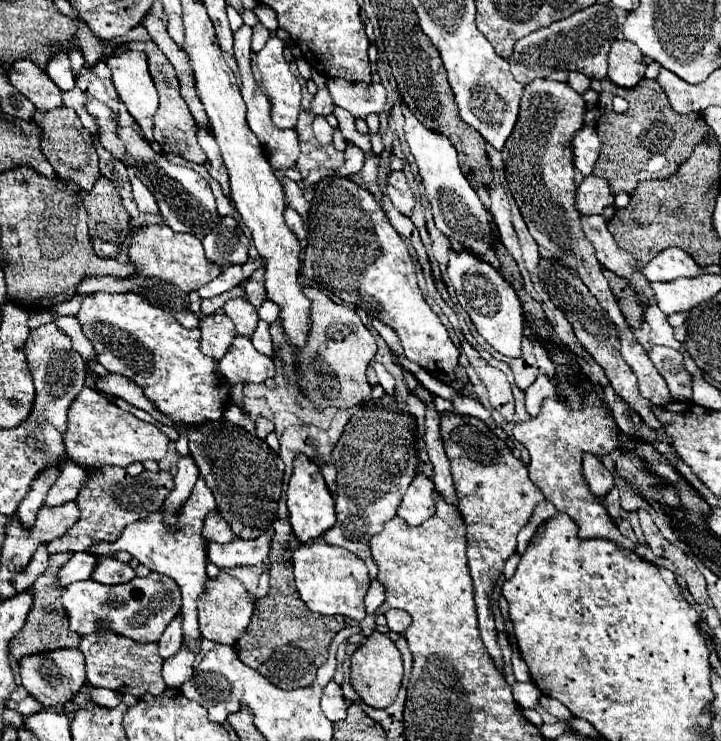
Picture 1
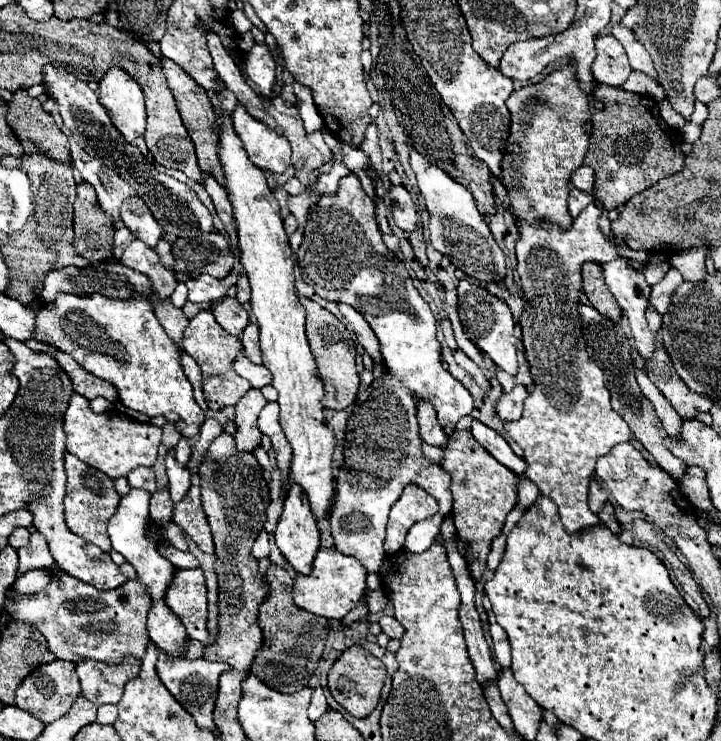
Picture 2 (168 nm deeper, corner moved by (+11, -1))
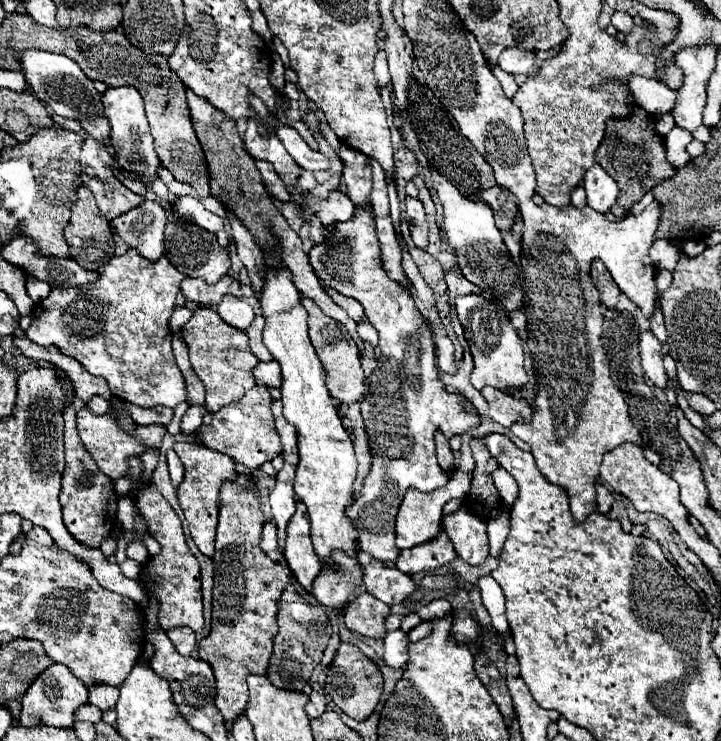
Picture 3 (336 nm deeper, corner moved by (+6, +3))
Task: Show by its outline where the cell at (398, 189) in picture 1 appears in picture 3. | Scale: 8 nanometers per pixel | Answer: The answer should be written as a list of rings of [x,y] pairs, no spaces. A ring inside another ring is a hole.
[[[405,198],[405,218],[409,222],[409,230],[411,230],[411,238],[415,242],[417,248],[425,248],[427,246],[427,216],[423,210],[423,204],[419,198]]]

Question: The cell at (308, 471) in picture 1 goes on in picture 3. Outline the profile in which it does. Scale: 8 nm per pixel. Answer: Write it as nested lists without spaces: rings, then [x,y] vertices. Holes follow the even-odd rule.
[[[297,502],[297,510],[287,526],[287,540],[285,540],[283,554],[297,582],[307,592],[311,592],[311,584],[323,564],[317,558],[317,552],[311,544],[311,524],[309,524],[307,508],[303,502]]]

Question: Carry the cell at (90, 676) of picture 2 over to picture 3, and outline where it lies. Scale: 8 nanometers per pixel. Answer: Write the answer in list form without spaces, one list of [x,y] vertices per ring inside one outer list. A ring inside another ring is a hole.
[[[95,684],[89,686],[89,702],[95,704],[101,710],[109,710],[115,708],[119,700],[119,688],[113,688],[109,684]]]

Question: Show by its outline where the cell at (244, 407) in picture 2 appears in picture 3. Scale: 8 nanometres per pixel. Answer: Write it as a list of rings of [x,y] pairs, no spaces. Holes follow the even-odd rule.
[[[257,384],[249,392],[245,392],[245,396],[239,402],[229,404],[225,408],[221,408],[219,412],[215,412],[211,418],[211,424],[201,426],[197,430],[197,434],[201,436],[201,442],[205,446],[229,454],[235,462],[243,464],[247,470],[259,468],[263,462],[273,460],[273,456],[281,452],[281,440],[277,440],[275,418],[271,414],[269,388],[261,386],[261,384]]]

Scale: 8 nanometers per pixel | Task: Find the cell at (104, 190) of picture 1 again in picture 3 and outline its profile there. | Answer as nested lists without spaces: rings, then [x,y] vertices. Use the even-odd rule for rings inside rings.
[[[81,186],[77,190],[77,202],[73,204],[71,210],[73,210],[73,214],[71,214],[69,226],[65,228],[65,240],[71,246],[71,258],[77,260],[87,270],[99,270],[115,254],[115,242],[113,242],[113,232],[111,232],[109,220],[105,220],[105,216],[99,212],[93,192],[85,186]]]

